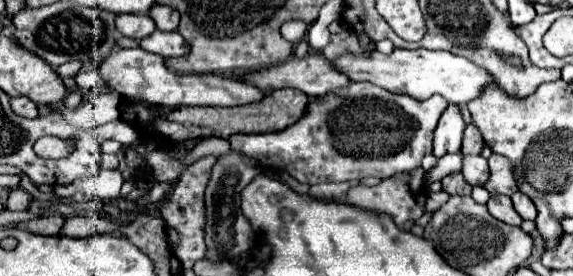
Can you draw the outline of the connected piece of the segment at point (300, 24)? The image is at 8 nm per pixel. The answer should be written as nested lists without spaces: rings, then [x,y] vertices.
[[[292,19],[292,21],[286,21],[286,23],[281,26],[280,33],[286,41],[296,44],[304,39],[306,29],[308,29],[308,25],[306,25],[304,21]]]

